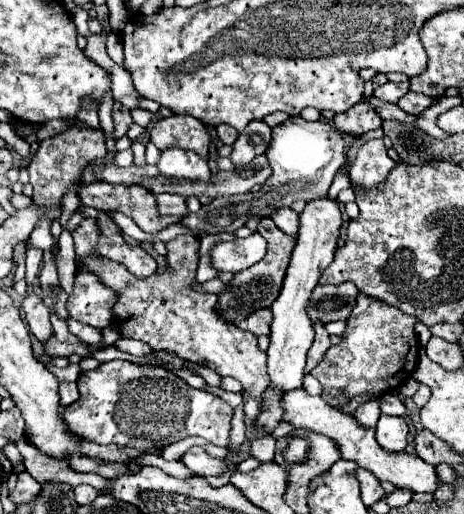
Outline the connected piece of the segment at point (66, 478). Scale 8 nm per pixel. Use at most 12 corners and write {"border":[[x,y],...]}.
{"border":[[27,438],[17,442],[25,470],[39,482],[59,480],[69,486],[91,484],[105,490],[103,476],[75,472],[43,456]]}

